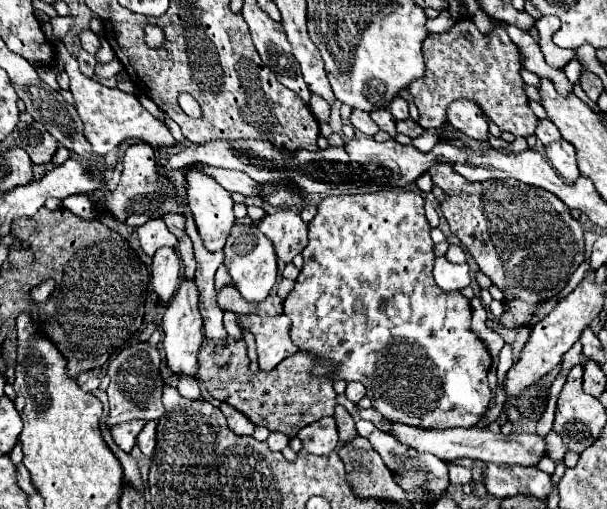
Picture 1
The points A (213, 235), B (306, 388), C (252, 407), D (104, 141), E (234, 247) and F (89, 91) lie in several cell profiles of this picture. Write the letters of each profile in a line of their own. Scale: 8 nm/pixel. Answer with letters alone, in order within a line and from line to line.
A
B C
D F
E

